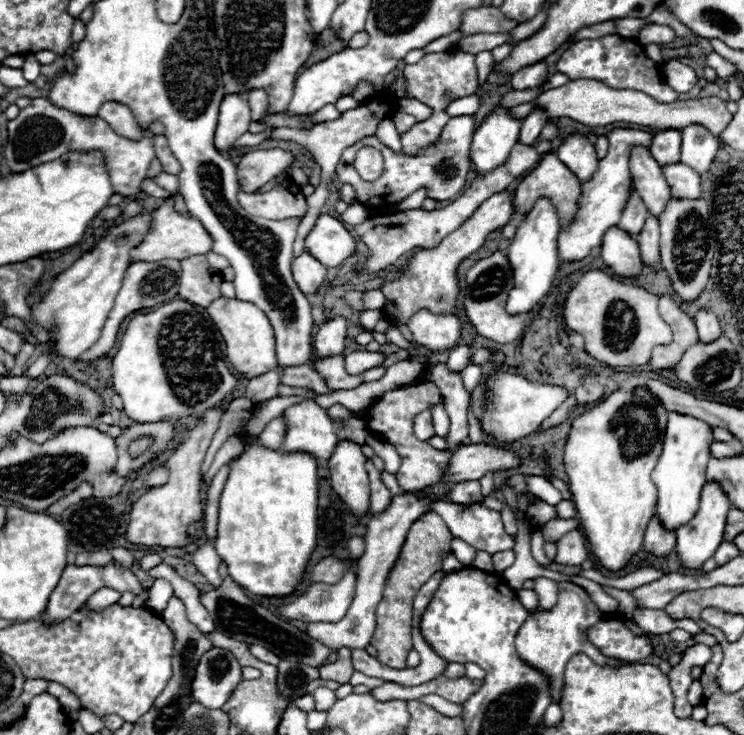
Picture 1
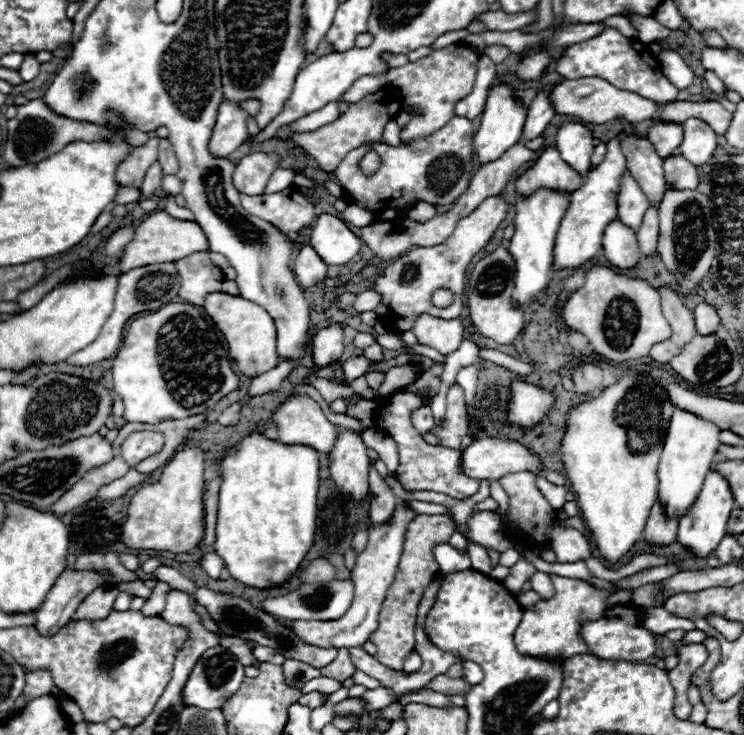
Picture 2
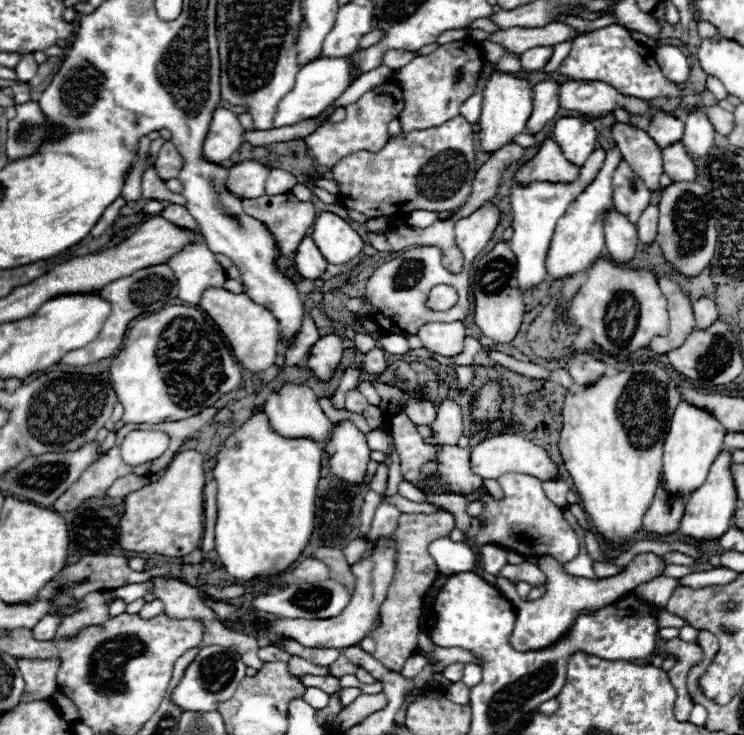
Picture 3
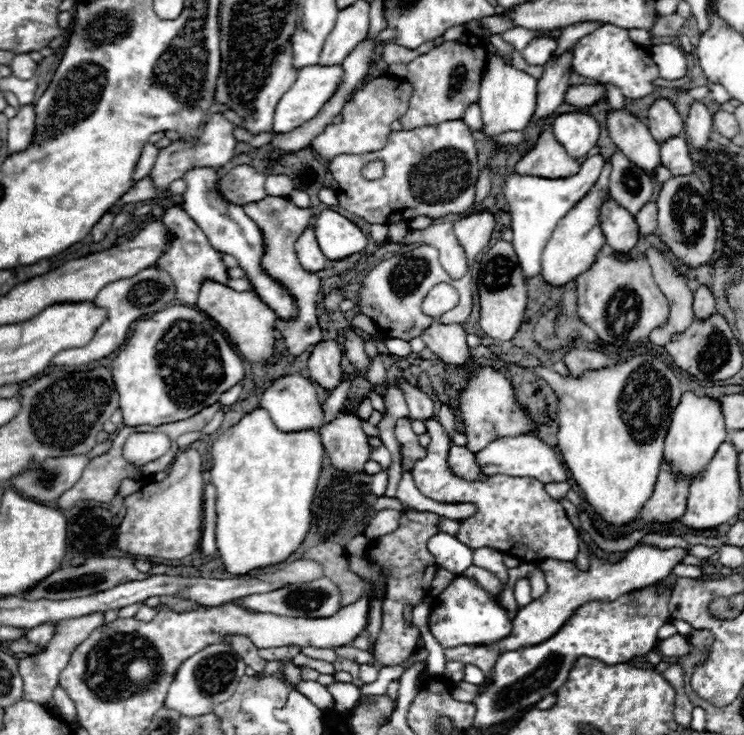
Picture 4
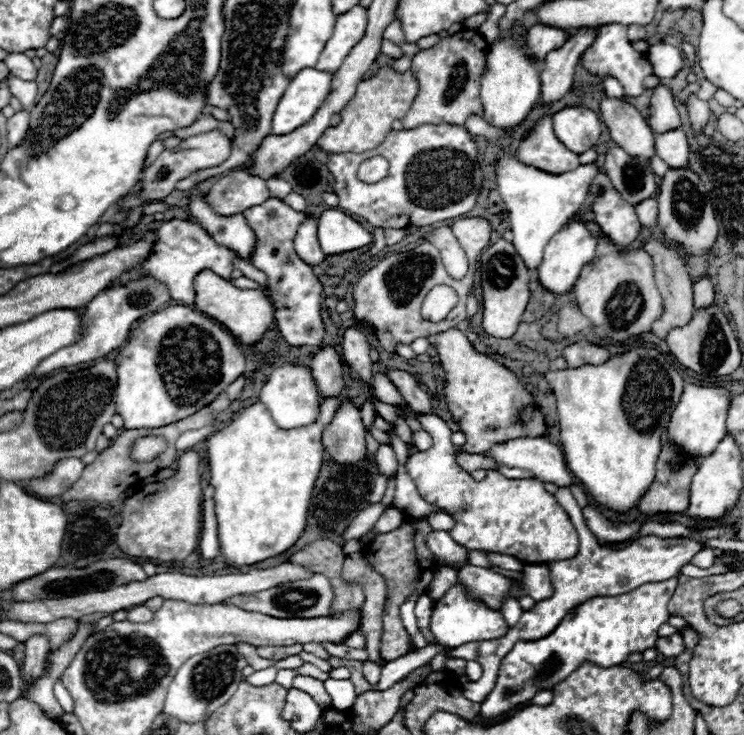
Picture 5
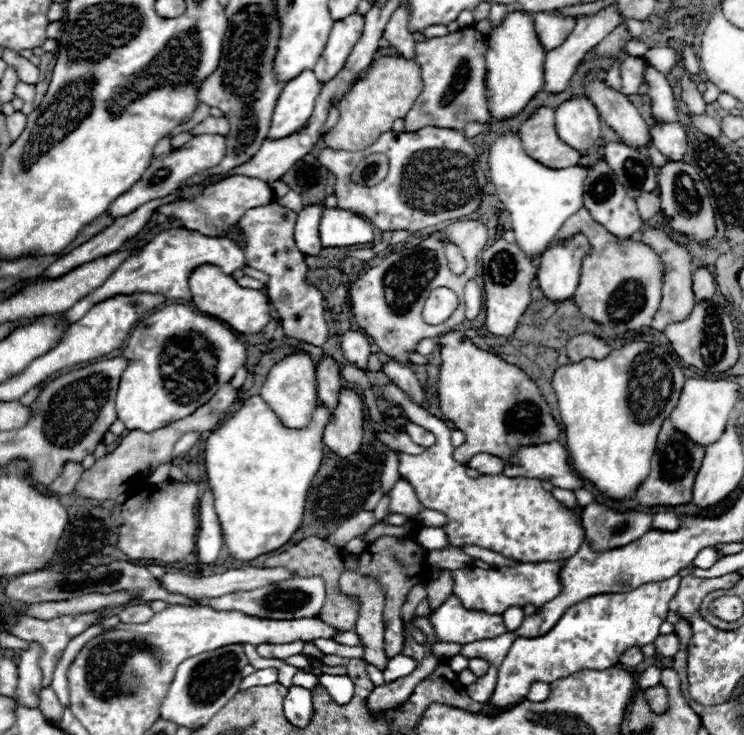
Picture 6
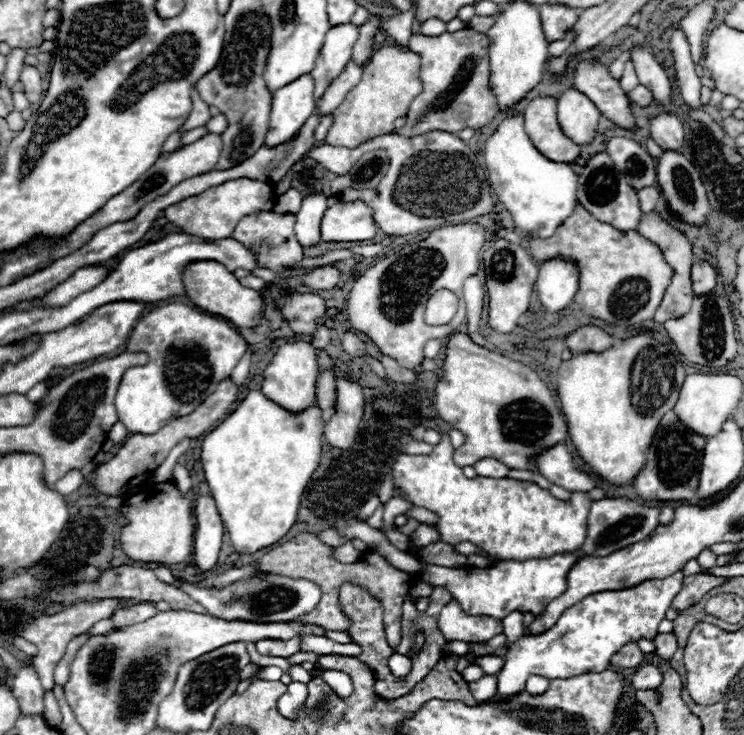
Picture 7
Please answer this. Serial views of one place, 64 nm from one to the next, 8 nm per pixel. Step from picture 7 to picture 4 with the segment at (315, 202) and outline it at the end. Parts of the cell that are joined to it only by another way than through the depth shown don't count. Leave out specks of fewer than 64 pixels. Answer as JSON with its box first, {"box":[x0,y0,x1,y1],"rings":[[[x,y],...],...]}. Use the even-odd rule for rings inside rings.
{"box":[296,226,326,274],"rings":[[[308,226],[306,232],[302,232],[302,238],[298,238],[296,254],[298,254],[300,266],[302,266],[306,272],[316,274],[316,272],[324,270],[326,256],[324,256],[322,250],[318,248],[318,242],[316,242],[316,238],[314,238],[314,230],[312,230],[312,226]]]}

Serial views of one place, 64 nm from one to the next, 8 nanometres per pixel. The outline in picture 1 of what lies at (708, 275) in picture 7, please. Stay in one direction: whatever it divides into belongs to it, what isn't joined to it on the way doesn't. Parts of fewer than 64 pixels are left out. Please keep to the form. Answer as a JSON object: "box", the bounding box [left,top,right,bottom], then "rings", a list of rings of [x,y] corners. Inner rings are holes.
{"box":[694,310,722,344],"rings":[[[704,310],[698,312],[694,322],[696,322],[696,328],[698,328],[698,338],[702,342],[708,344],[708,342],[714,342],[714,340],[718,340],[722,336],[720,322],[712,312],[704,312]]]}

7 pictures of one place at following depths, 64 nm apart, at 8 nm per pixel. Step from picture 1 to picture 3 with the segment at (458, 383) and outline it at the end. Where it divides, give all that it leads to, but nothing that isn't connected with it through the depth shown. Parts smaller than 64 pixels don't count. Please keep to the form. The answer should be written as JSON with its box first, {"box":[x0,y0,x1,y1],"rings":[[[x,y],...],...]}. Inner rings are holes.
{"box":[432,398,464,446],"rings":[[[450,398],[442,404],[436,422],[432,424],[432,430],[438,444],[448,444],[448,446],[458,444],[458,438],[464,432],[464,418],[462,418],[462,406],[458,404],[456,398]]]}

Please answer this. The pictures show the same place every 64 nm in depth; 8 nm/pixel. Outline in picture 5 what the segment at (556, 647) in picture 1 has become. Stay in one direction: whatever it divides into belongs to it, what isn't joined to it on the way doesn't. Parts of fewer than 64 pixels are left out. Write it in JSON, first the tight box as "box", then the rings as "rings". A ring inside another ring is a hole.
{"box":[448,488,700,702],"rings":[[[568,488],[558,490],[556,492],[556,500],[558,504],[568,512],[572,521],[580,543],[580,552],[572,558],[572,560],[560,560],[560,562],[548,562],[550,568],[550,582],[554,586],[554,594],[542,602],[536,602],[534,608],[522,612],[520,620],[508,630],[506,636],[498,638],[498,640],[486,640],[486,642],[474,642],[474,644],[462,644],[458,648],[452,648],[448,652],[450,658],[464,658],[464,660],[476,660],[482,666],[482,678],[478,682],[468,682],[462,684],[462,696],[472,700],[472,702],[482,702],[490,690],[492,690],[492,682],[496,680],[496,666],[500,664],[500,660],[514,648],[516,642],[530,642],[530,640],[540,640],[548,634],[552,634],[552,630],[562,622],[562,618],[576,608],[578,604],[596,598],[596,596],[620,596],[626,592],[636,590],[642,584],[648,582],[662,582],[668,578],[678,576],[680,568],[684,564],[688,564],[692,560],[692,556],[700,550],[700,546],[686,546],[688,540],[686,538],[658,538],[658,536],[644,536],[640,540],[636,540],[632,546],[624,548],[624,550],[608,550],[604,546],[600,546],[594,538],[594,534],[590,534],[584,516],[582,516],[582,508],[576,504],[574,496],[570,494]]]}

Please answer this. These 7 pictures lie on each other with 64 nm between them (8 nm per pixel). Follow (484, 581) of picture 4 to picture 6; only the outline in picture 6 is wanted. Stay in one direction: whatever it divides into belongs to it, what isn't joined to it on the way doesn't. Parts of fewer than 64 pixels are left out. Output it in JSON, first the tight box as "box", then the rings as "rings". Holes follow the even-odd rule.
{"box":[454,560,566,614],"rings":[[[566,560],[556,562],[520,562],[514,568],[502,568],[502,570],[484,570],[476,566],[468,566],[462,570],[454,570],[454,594],[462,600],[462,604],[470,610],[484,610],[490,614],[502,614],[510,606],[524,606],[532,602],[536,608],[550,602],[560,594],[558,584],[558,570],[562,568]]]}

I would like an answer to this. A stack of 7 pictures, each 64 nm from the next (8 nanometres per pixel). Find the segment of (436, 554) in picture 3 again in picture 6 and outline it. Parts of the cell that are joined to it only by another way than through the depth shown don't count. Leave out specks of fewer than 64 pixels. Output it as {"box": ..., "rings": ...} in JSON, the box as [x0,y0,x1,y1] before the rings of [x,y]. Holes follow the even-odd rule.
{"box":[418,528,450,550],"rings":[[[422,528],[418,532],[418,542],[422,542],[422,546],[426,546],[426,550],[442,550],[442,548],[450,546],[448,536],[442,528]]]}

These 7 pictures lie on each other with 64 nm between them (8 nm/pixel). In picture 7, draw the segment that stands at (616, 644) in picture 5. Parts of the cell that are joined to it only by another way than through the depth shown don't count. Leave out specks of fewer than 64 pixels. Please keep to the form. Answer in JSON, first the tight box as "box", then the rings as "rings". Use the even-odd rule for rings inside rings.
{"box":[496,570,684,698],"rings":[[[678,570],[670,578],[646,580],[634,588],[590,594],[578,604],[570,606],[560,620],[538,636],[524,636],[512,644],[504,658],[504,668],[498,672],[496,698],[510,698],[526,688],[528,676],[570,678],[584,672],[602,672],[610,666],[610,658],[626,644],[640,638],[654,640],[658,624],[664,620],[672,598],[680,592],[684,574]]]}

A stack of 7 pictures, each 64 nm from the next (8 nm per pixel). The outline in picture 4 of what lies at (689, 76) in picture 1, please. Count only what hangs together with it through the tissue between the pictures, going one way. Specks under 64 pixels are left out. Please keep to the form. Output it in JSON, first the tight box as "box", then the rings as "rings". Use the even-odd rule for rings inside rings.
{"box":[652,44,688,80],"rings":[[[672,44],[652,46],[652,58],[660,70],[660,78],[664,80],[680,80],[688,74],[686,56],[678,46]]]}

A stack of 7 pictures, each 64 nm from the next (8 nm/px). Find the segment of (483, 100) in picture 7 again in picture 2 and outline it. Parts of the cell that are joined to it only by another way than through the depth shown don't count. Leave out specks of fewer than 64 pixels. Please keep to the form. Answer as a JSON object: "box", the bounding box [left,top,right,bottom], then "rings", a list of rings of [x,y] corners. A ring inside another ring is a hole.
{"box":[386,42,478,142],"rings":[[[458,42],[442,50],[434,50],[426,58],[420,58],[418,62],[410,62],[406,66],[388,70],[386,82],[400,90],[404,104],[418,106],[422,110],[422,116],[412,114],[408,126],[402,130],[404,142],[412,142],[434,134],[454,116],[454,104],[464,96],[468,96],[474,88],[476,70],[478,70],[476,64],[478,64],[478,54],[472,52],[464,42]]]}

